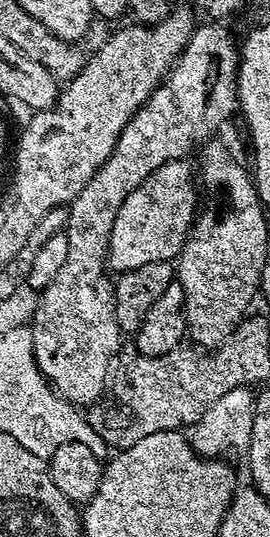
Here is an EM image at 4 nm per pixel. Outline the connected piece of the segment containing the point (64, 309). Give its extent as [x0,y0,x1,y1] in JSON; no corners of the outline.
[32,21,240,408]

